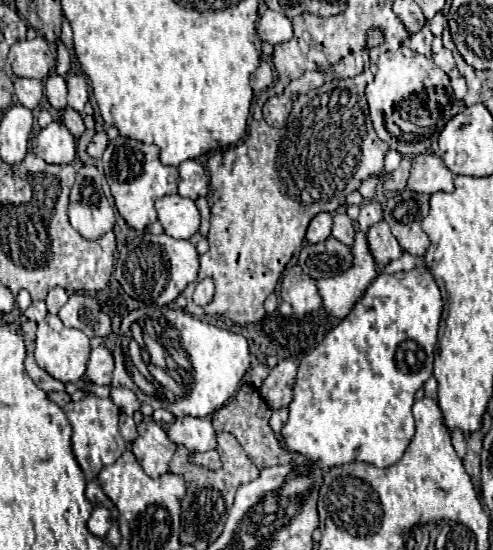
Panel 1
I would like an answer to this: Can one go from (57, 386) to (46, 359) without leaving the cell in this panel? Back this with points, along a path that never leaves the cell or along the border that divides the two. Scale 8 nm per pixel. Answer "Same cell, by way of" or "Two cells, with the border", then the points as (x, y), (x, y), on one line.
Two cells, with the border (32, 349), (36, 364), (42, 370), (48, 372), (50, 376), (60, 380), (65, 385)

